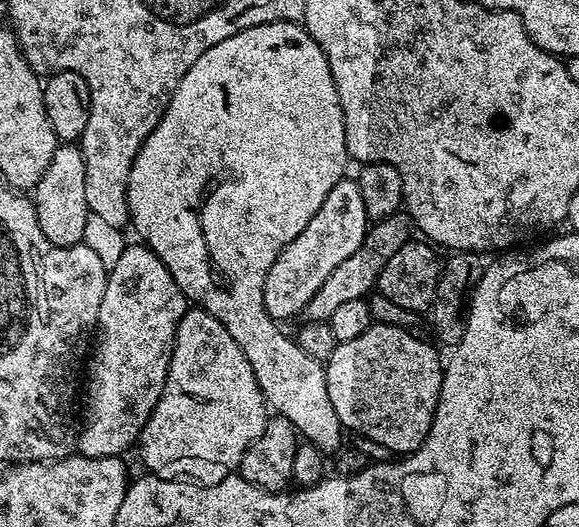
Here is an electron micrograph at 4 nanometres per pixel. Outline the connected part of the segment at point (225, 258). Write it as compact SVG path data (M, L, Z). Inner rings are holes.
M271 21L268 25L254 25L237 31L237 35L229 35L229 39L221 39L217 47L209 47L209 51L205 51L205 55L201 55L201 59L197 59L197 63L193 63L189 71L185 71L157 127L153 127L153 131L137 151L127 180L129 225L139 232L138 240L148 249L152 249L157 259L165 263L165 267L169 267L169 275L173 275L177 287L181 287L188 302L213 315L213 319L217 319L221 327L225 327L225 331L229 331L229 335L237 339L245 359L249 359L249 367L253 367L253 375L261 387L264 401L278 416L289 419L296 434L304 442L319 449L323 455L334 454L344 444L343 436L345 436L343 424L337 419L337 411L333 411L333 403L329 403L327 370L324 362L313 359L313 355L305 355L305 351L301 351L298 343L292 338L290 341L279 330L282 329L280 322L274 321L264 309L263 288L265 275L269 275L269 267L273 267L277 255L281 255L281 251L285 251L285 247L289 247L289 243L293 243L293 239L297 239L297 235L305 231L309 219L313 219L313 215L317 215L317 210L321 208L321 203L325 203L325 195L333 191L338 181L344 180L346 173L343 172L346 171L347 165L349 166L349 158L345 143L343 112L337 87L333 83L333 75L329 71L327 56L308 35L302 24L293 21Z

